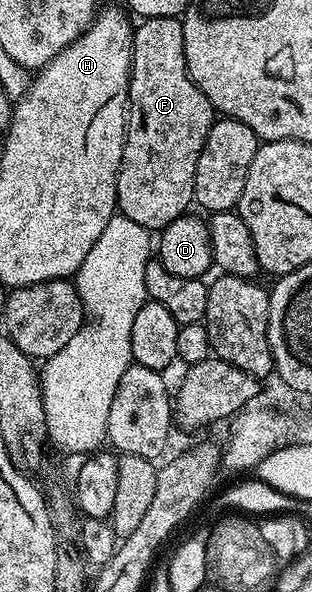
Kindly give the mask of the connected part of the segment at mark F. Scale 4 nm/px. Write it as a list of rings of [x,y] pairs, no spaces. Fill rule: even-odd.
[[[151,16],[140,23],[133,30],[133,74],[129,78],[125,145],[117,175],[117,206],[120,215],[131,218],[131,222],[160,230],[186,215],[194,203],[195,162],[199,162],[199,150],[207,142],[215,110],[189,77],[181,20]]]

